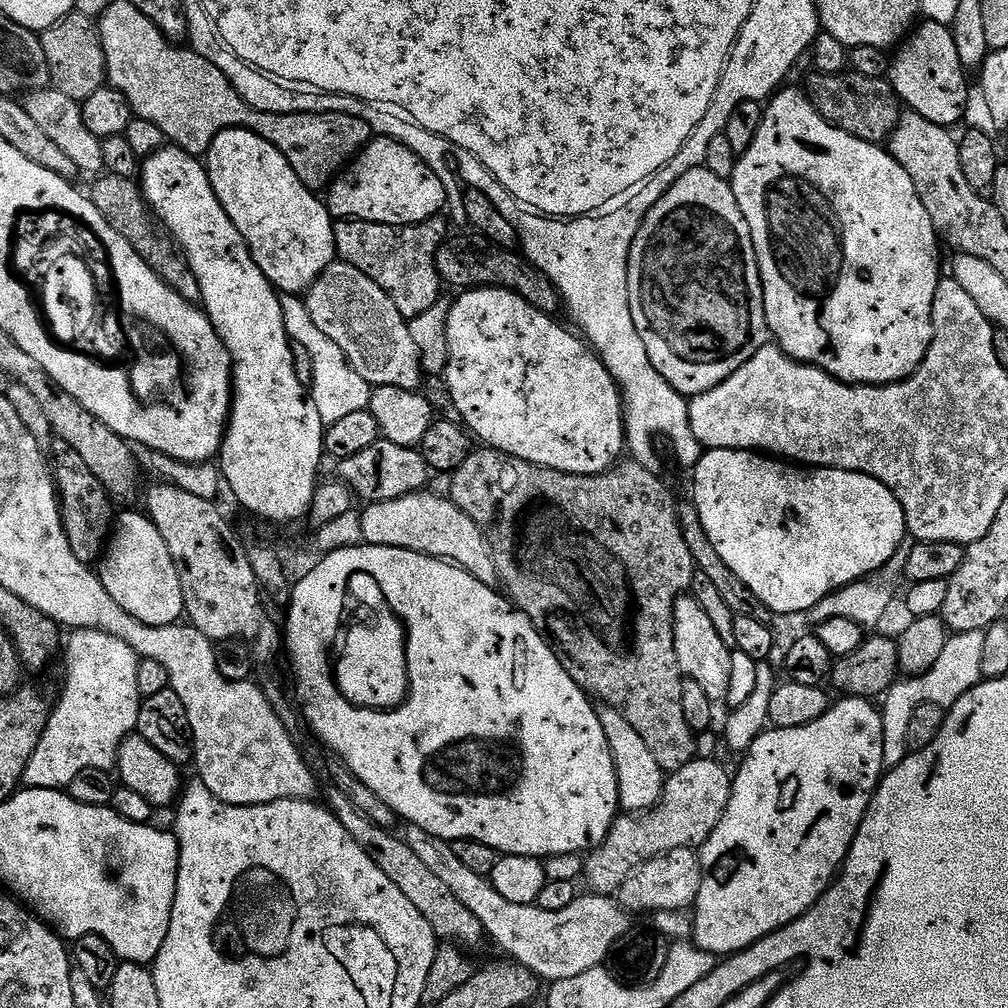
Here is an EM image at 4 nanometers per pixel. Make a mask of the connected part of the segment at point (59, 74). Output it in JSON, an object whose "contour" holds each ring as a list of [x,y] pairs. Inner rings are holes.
{"contour":[[[72,11],[54,26],[39,33],[42,50],[46,54],[51,83],[69,98],[84,101],[94,90],[105,87],[108,79],[106,54],[102,50],[102,38],[97,21],[81,12]]]}

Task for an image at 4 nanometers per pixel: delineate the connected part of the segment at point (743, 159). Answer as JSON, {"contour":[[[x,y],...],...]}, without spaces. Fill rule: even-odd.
{"contour":[[[785,87],[783,90],[777,91],[775,95],[767,101],[764,108],[764,117],[760,123],[758,134],[754,134],[754,142],[750,142],[750,150],[739,153],[736,169],[730,181],[734,190],[734,198],[738,198],[738,206],[742,210],[742,214],[746,218],[746,222],[750,226],[750,234],[754,242],[754,250],[758,258],[758,266],[760,267],[760,277],[762,278],[762,290],[764,291],[764,309],[766,310],[766,322],[768,323],[768,331],[771,339],[780,345],[785,354],[793,356],[795,360],[800,360],[804,364],[814,364],[829,372],[834,378],[838,378],[847,384],[893,384],[899,380],[910,378],[922,366],[922,362],[926,358],[926,354],[932,345],[932,311],[934,310],[934,294],[938,290],[942,273],[940,273],[940,244],[941,237],[938,235],[934,222],[930,222],[930,214],[926,214],[926,206],[922,206],[922,198],[918,196],[918,190],[914,186],[914,178],[910,178],[910,174],[906,172],[904,167],[897,162],[887,147],[871,144],[862,138],[854,138],[846,130],[839,128],[837,124],[827,120],[820,114],[819,108],[812,103],[807,91],[796,88]]]}

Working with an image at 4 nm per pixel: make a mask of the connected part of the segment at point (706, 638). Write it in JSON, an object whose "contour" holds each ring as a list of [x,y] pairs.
{"contour":[[[685,594],[676,601],[672,625],[674,626],[674,650],[678,654],[678,666],[681,672],[687,679],[698,682],[698,686],[706,690],[706,694],[713,702],[727,701],[732,652],[729,645],[722,642],[718,630],[714,630],[714,622],[706,618],[706,610],[702,610],[695,596]]]}

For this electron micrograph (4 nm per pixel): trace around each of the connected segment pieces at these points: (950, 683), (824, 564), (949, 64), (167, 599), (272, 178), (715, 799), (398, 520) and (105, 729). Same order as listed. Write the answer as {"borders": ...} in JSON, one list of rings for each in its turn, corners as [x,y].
{"borders":[[[[957,632],[949,635],[946,650],[942,650],[938,662],[934,662],[934,666],[930,666],[926,674],[904,678],[893,684],[882,700],[884,764],[887,769],[898,766],[909,755],[906,729],[910,727],[910,718],[914,715],[914,710],[918,710],[918,706],[937,704],[947,710],[954,702],[958,702],[958,698],[962,698],[962,694],[980,683],[983,645],[984,632]]],[[[714,448],[705,451],[701,455],[699,464],[694,469],[696,475],[696,497],[694,503],[696,509],[700,511],[702,526],[706,534],[710,534],[710,542],[714,542],[714,550],[773,614],[780,612],[804,612],[811,613],[818,602],[822,602],[831,592],[836,592],[840,588],[846,587],[856,581],[860,581],[879,572],[880,568],[890,562],[894,557],[894,552],[898,550],[899,543],[902,542],[905,533],[908,532],[908,519],[904,516],[904,507],[894,498],[894,494],[878,478],[870,478],[861,472],[851,472],[850,470],[838,470],[837,468],[814,468],[811,466],[801,466],[795,462],[789,462],[783,458],[773,458],[768,454],[761,454],[756,450],[747,448]]],[[[933,20],[922,24],[899,45],[900,53],[891,57],[890,79],[901,101],[911,111],[922,114],[922,118],[930,118],[930,122],[938,126],[951,129],[952,124],[959,125],[962,120],[962,69],[958,58],[958,46],[954,46],[949,25],[939,24]]],[[[143,511],[124,512],[121,516],[119,513],[115,517],[107,549],[98,564],[98,575],[110,598],[114,598],[126,614],[138,618],[138,622],[146,622],[146,626],[175,624],[185,615],[184,595],[174,558],[170,558],[170,550],[166,550],[158,526],[154,526]]],[[[227,128],[210,146],[206,157],[206,167],[210,186],[214,186],[214,194],[226,210],[230,222],[242,234],[248,243],[254,262],[266,274],[266,278],[277,290],[284,294],[304,294],[311,288],[312,283],[327,270],[337,259],[336,239],[334,238],[334,223],[328,212],[328,205],[320,200],[313,189],[307,188],[298,178],[294,166],[266,138],[254,134],[248,128]]],[[[697,758],[682,766],[682,770],[671,773],[664,781],[664,797],[654,808],[643,813],[642,818],[636,814],[620,814],[612,823],[612,829],[599,848],[592,850],[584,865],[583,879],[588,880],[588,884],[593,893],[597,896],[612,896],[619,893],[621,886],[626,882],[637,868],[641,868],[646,861],[658,858],[670,850],[679,848],[699,849],[701,844],[714,834],[726,806],[730,802],[732,793],[732,776],[723,768],[724,764],[719,759],[703,760]]],[[[432,490],[411,492],[402,498],[377,500],[365,508],[360,512],[363,543],[421,552],[460,565],[486,586],[496,588],[500,584],[487,536],[447,495],[435,496]]],[[[78,628],[69,631],[66,636],[66,652],[68,648],[68,681],[64,684],[64,697],[55,701],[52,717],[42,734],[42,742],[38,742],[38,750],[34,750],[34,758],[30,758],[30,766],[26,766],[24,784],[30,788],[67,789],[78,774],[87,768],[97,768],[103,772],[115,769],[116,756],[126,737],[136,732],[136,723],[142,697],[138,690],[138,666],[141,657],[136,651],[122,642],[114,634],[106,634],[93,628]]]]}

